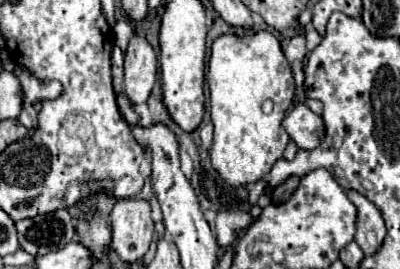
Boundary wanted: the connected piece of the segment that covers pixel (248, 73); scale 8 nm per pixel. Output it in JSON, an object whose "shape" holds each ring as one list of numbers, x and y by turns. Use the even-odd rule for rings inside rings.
{"shape":[[268,31,244,37,232,33,216,37,208,63,208,87,214,123,214,141,210,147,212,167,234,187,266,177,290,141,282,119,292,105,296,89,292,67,280,41],[266,99,274,101,272,113,262,111]]}

